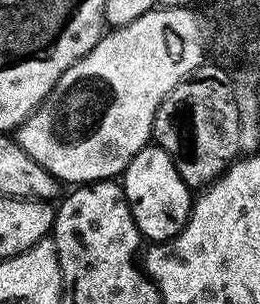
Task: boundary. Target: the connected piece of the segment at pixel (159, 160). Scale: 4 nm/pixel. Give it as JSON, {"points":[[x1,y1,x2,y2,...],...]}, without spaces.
{"points":[[151,143,139,150,122,174,121,186,139,234,148,242,171,239,187,224,193,202,191,189,177,173,171,157,158,145]]}

